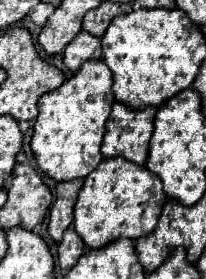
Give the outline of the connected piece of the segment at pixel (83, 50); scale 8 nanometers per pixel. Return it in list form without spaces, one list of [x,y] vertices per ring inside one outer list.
[[[82,30],[64,50],[64,66],[70,68],[72,72],[76,72],[80,64],[84,64],[86,60],[94,58],[102,58],[102,44],[98,36],[86,30]]]

